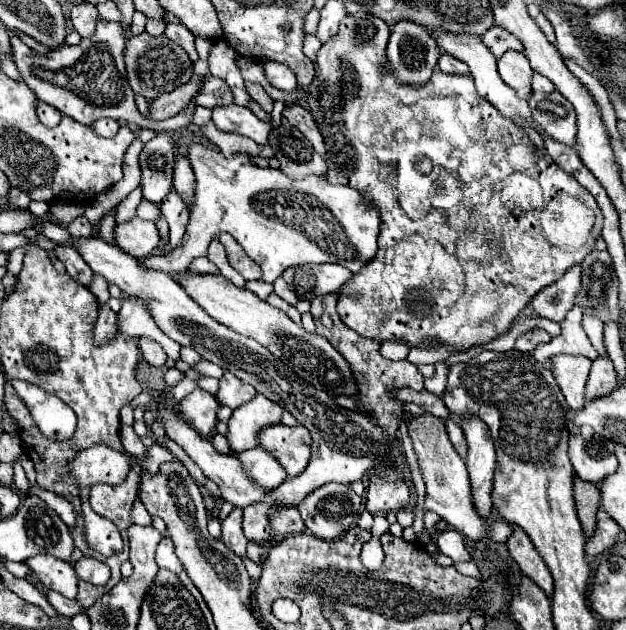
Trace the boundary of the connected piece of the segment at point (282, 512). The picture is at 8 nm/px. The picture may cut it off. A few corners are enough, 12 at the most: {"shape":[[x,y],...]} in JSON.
{"shape":[[275,509],[271,527],[279,537],[305,529],[297,509]]}

